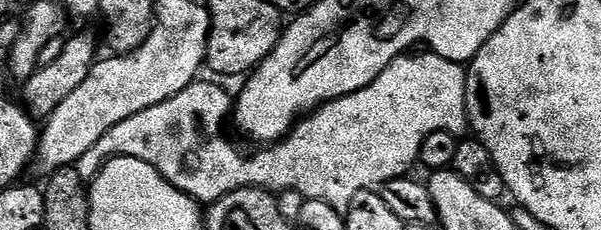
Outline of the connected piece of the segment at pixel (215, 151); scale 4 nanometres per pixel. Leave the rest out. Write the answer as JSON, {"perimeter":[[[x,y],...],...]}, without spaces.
{"perimeter":[[[403,53],[394,59],[380,73],[380,77],[376,77],[364,89],[360,89],[356,93],[346,95],[342,99],[334,99],[330,103],[324,103],[313,113],[305,116],[301,121],[294,124],[290,129],[290,133],[284,138],[278,140],[273,145],[263,146],[258,149],[255,155],[241,155],[238,147],[232,140],[226,136],[226,119],[232,115],[232,95],[229,95],[224,88],[218,83],[202,83],[203,81],[195,81],[189,83],[184,90],[176,93],[176,97],[168,97],[168,101],[160,101],[160,105],[152,105],[152,109],[144,109],[144,113],[136,113],[136,117],[128,117],[128,121],[120,121],[120,125],[116,125],[112,129],[108,129],[108,133],[104,133],[104,137],[100,137],[100,141],[96,141],[96,145],[92,145],[92,149],[88,149],[88,153],[84,153],[84,157],[80,157],[76,164],[78,173],[85,181],[93,180],[98,170],[102,168],[102,164],[108,159],[113,159],[115,155],[127,155],[128,157],[136,157],[148,161],[148,165],[152,165],[157,171],[167,179],[172,185],[176,185],[176,189],[180,189],[184,193],[188,193],[193,199],[198,200],[199,204],[209,205],[214,203],[220,197],[224,197],[228,193],[232,193],[241,187],[265,187],[271,193],[279,193],[284,190],[296,190],[302,194],[304,199],[315,199],[316,201],[324,201],[328,205],[332,205],[336,210],[345,213],[350,207],[352,197],[356,197],[356,193],[361,191],[372,191],[381,188],[383,184],[392,182],[394,179],[400,179],[411,174],[410,170],[416,167],[418,163],[418,154],[420,153],[420,145],[424,145],[424,137],[428,137],[428,133],[436,133],[437,131],[447,131],[453,135],[462,137],[467,134],[468,120],[466,118],[466,72],[467,68],[461,63],[453,63],[444,57],[433,53],[425,53],[426,55],[414,55],[418,53]]]}

